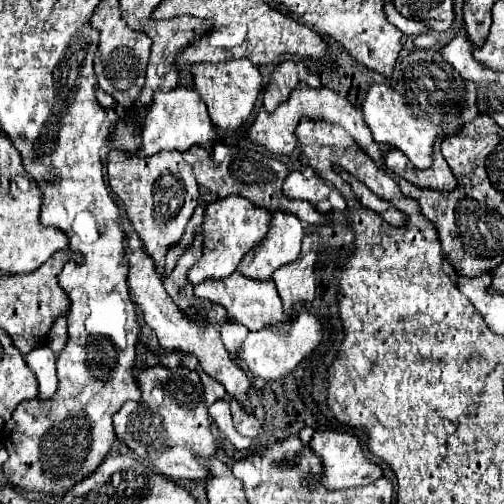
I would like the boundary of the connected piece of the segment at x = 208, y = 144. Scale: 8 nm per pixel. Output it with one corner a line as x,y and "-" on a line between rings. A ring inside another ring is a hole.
177,86
171,92
155,92
155,102
149,106
149,110
145,112
143,124
141,124
141,148
139,152
143,156
161,152
161,150
189,150
191,146
203,146
207,150
211,150
217,142
221,142
221,138
217,136
213,122
207,114
207,106
203,104
201,96
195,92
195,88
191,86

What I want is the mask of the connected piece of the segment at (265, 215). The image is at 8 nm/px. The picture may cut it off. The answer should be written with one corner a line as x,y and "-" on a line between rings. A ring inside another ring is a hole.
227,196
223,200
211,202
205,210
205,220
203,220
203,238
205,238
203,256
189,270
191,284
201,284
203,280
209,278
219,280
235,272
241,258
265,236
269,228
269,220
271,214
265,208
255,208
255,204
251,204
243,196

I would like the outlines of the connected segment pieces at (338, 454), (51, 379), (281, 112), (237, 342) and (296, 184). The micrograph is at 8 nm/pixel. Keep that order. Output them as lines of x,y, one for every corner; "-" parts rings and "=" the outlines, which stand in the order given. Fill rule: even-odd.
319,430
313,434
309,446
323,458
325,464
325,472
323,472
323,484
329,490
345,490
345,488
355,488
355,486
365,486
375,482
377,478
383,476
381,466
371,462
365,454
363,454
363,446
361,440
353,434
347,432
337,432
337,430
=
41,346
35,348
33,352
29,352
25,356
27,366
33,370
33,374
37,376
37,384
39,384
39,400
49,400
55,394
57,388
57,376
55,376
55,354
51,352
49,346
=
299,84
299,88
293,90
291,98
289,98
285,104
281,104
273,114
269,114
269,112
265,112
265,110
261,108
259,114
257,114
257,120
255,120
253,126
249,128
247,136
249,136
251,140
255,140
257,144
265,146
267,150
275,152
275,154
291,154
298,144
295,130
303,116
307,116
307,118
323,118
323,120
329,120
329,122
339,124
341,128
349,130
349,134
355,138
355,142
357,142
375,162
381,162
381,150
385,150
387,146
385,146
385,144
377,144
377,142
371,138
371,130
367,128
361,110
355,108
353,104
349,104
343,96
339,96
337,92
333,92
333,90
329,90
329,88
313,90
313,88
309,88
307,84
=
221,324
223,344
229,350
229,354
235,358
237,364
241,364
241,360
237,358
237,354
239,354
239,348
241,348
243,340
247,338
247,334
249,334
249,330
243,328
241,324
=
291,172
287,178
291,180
285,180
285,194
289,198
305,198
313,204
317,204
321,198
317,196
319,188
323,186
323,182
319,180
319,176
311,176
311,178
305,178
303,172

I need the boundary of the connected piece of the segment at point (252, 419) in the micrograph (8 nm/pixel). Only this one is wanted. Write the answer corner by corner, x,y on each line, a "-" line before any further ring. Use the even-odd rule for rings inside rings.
231,398
229,404
231,404
235,428
237,428
243,436
257,438
257,436
259,436
259,430
261,430
261,420
259,420
259,416
247,412
247,410
239,404
239,400
235,400
235,398

